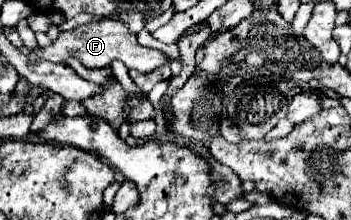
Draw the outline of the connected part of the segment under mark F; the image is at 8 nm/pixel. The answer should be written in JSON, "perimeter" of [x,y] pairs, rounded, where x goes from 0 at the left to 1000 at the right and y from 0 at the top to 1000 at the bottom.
{"perimeter":[[[291,86],[291,95],[268,95],[256,114],[234,114],[217,141],[182,141],[182,150],[171,150],[171,168],[148,205],[137,205],[137,214],[103,214],[80,250],[80,277],[85,286],[114,286],[114,277],[188,286],[194,259],[217,259],[245,314],[296,314],[296,305],[313,305],[313,286],[325,268],[336,268],[365,314],[387,314],[399,332],[427,332],[433,314],[456,305],[479,268],[462,232],[399,214],[393,186],[387,186],[387,159],[376,159],[342,95]]]}

